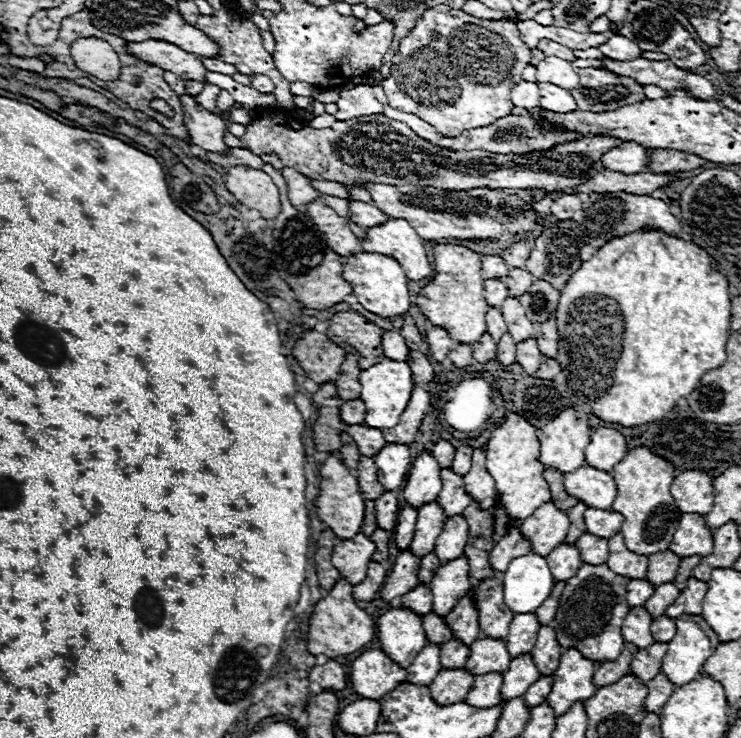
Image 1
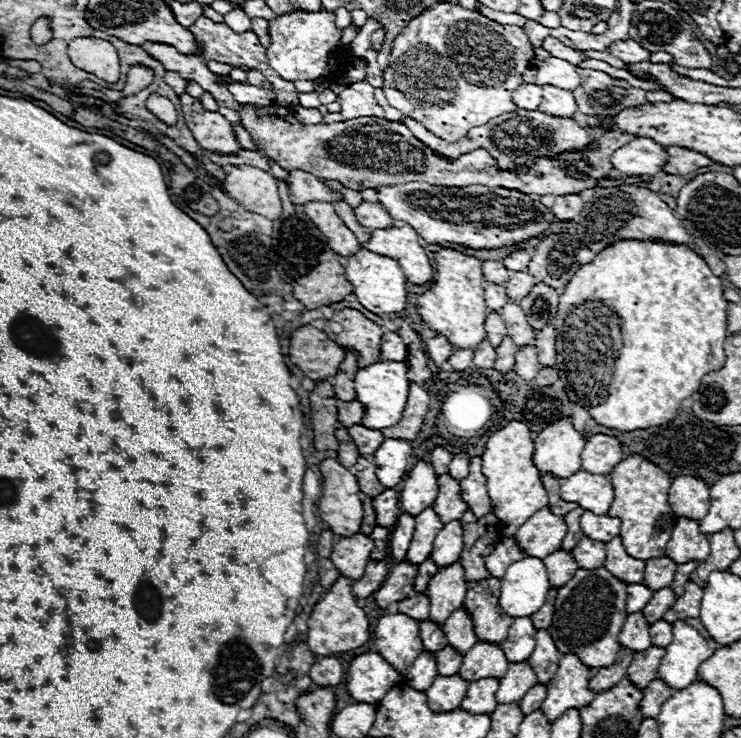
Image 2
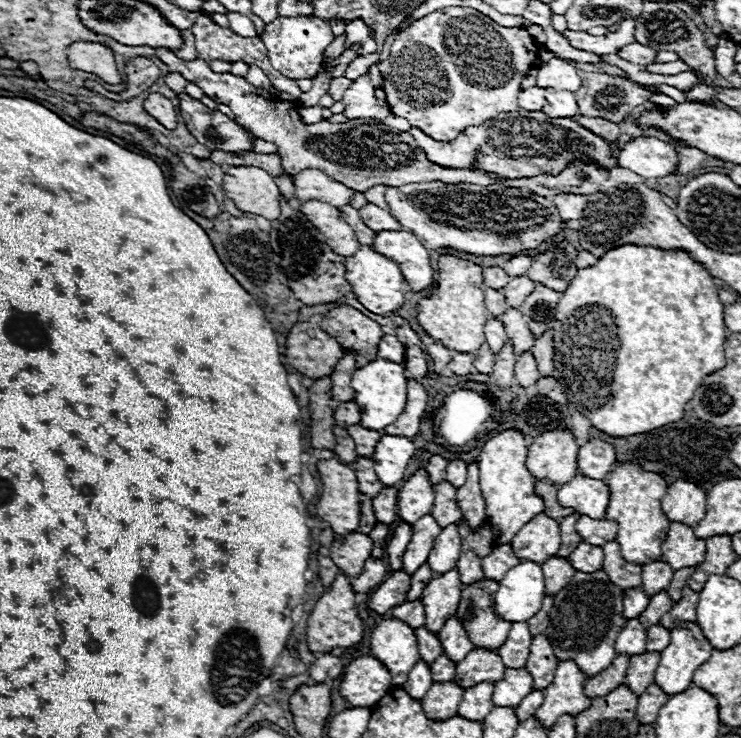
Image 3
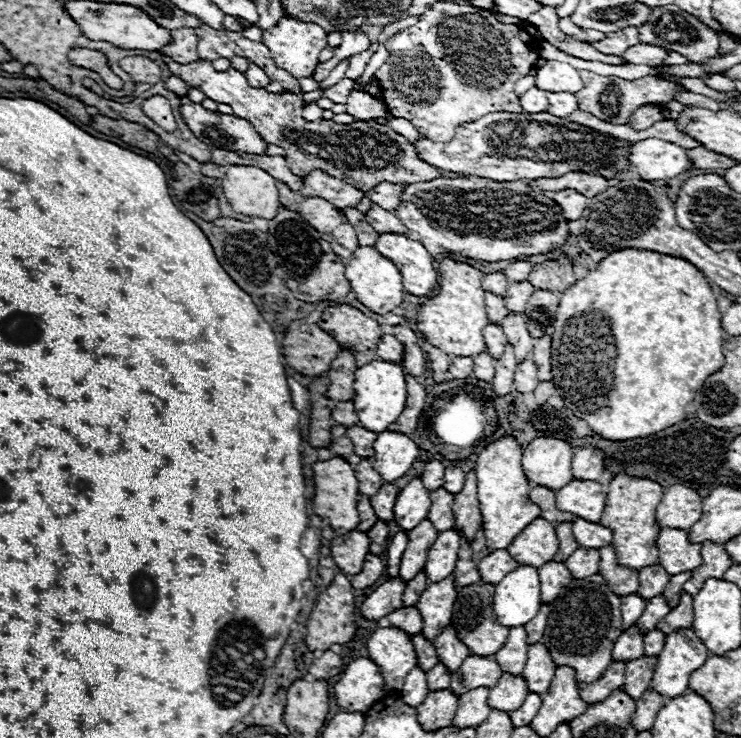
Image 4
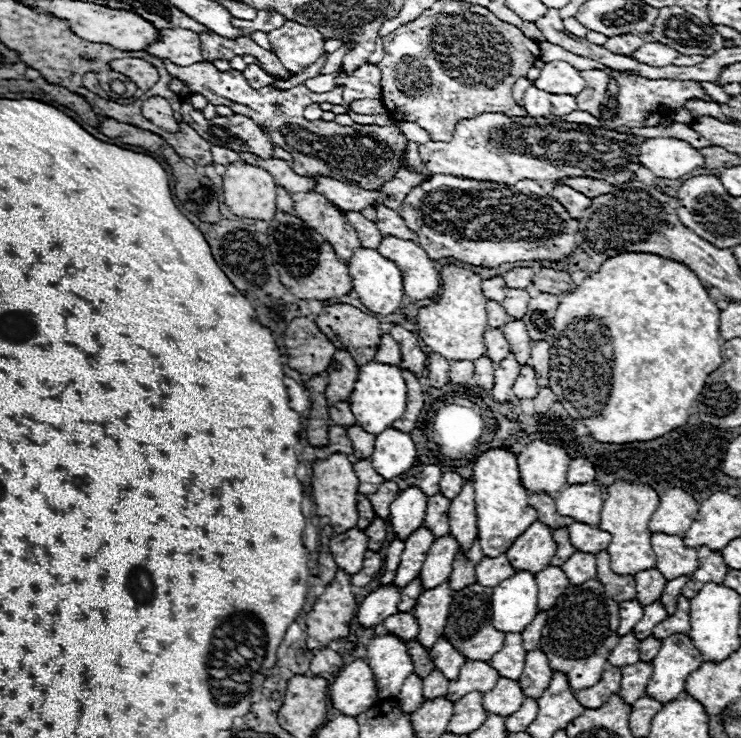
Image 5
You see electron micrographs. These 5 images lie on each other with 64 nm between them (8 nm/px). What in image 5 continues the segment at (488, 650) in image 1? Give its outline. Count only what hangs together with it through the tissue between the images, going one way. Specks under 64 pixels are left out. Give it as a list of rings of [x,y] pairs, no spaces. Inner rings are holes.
[[[470,660],[462,664],[458,680],[450,680],[448,698],[456,702],[472,690],[488,692],[490,688],[494,688],[496,682],[498,682],[498,672],[494,672],[494,668],[490,668],[488,662]]]

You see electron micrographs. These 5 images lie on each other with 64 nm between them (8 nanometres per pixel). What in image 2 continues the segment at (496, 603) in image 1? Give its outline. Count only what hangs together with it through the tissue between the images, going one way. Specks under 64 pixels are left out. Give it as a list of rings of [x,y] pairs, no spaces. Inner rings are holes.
[[[486,578],[470,584],[464,606],[472,614],[474,630],[482,642],[502,642],[508,636],[512,618],[500,608],[500,578]]]

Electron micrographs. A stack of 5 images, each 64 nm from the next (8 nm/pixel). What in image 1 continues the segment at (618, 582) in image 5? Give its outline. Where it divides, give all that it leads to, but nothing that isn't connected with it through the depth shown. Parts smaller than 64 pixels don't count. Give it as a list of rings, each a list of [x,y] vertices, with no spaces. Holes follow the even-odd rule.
[[[618,532],[618,536],[612,536],[608,540],[608,546],[610,546],[610,554],[608,554],[606,564],[612,572],[628,576],[628,578],[644,578],[646,576],[648,556],[636,556],[634,552],[628,552],[622,532]]]

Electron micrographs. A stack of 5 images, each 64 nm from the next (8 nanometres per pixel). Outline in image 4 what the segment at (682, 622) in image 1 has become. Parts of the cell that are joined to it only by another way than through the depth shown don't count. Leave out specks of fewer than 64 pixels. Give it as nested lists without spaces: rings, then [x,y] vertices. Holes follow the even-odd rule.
[[[672,632],[666,636],[664,650],[658,654],[658,664],[654,668],[654,678],[650,688],[666,698],[680,696],[688,690],[690,674],[700,668],[710,652],[696,650],[694,642],[682,632]]]

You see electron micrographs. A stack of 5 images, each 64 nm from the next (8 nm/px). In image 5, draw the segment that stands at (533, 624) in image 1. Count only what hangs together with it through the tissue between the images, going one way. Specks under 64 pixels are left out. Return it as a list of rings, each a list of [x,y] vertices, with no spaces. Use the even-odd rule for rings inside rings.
[[[510,632],[510,634],[506,634],[504,648],[498,654],[494,654],[488,662],[490,662],[490,666],[494,666],[498,670],[500,676],[518,680],[522,676],[524,656],[526,656],[526,650],[522,648],[522,634]]]

